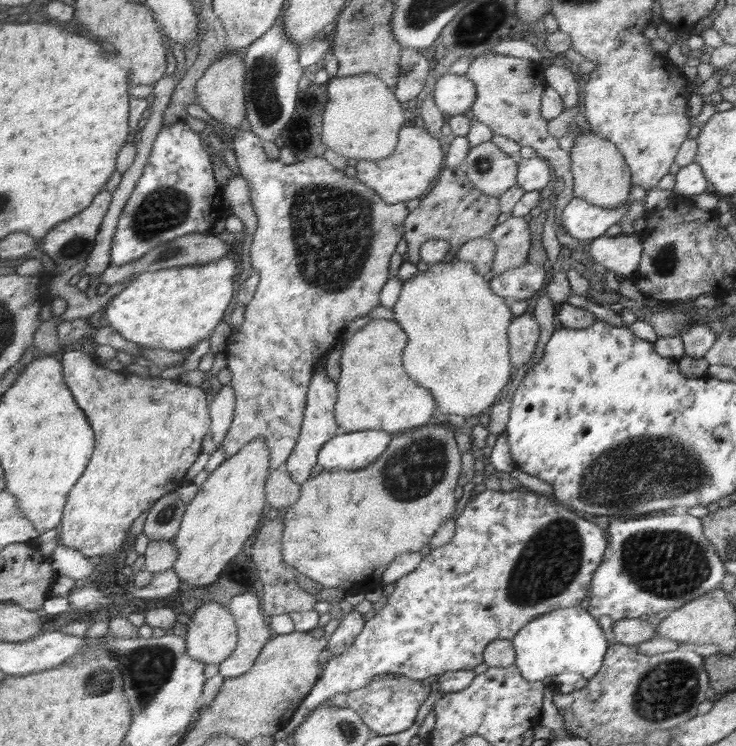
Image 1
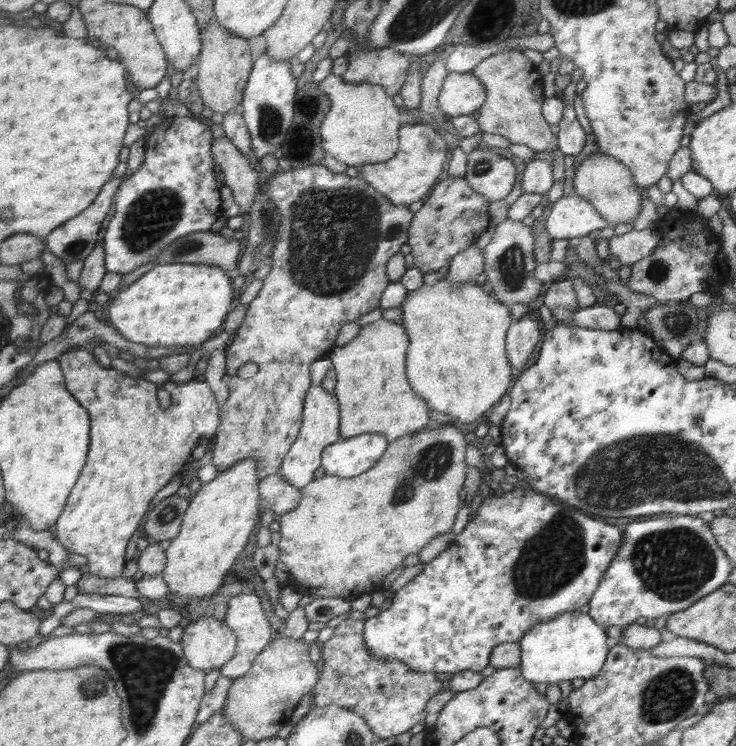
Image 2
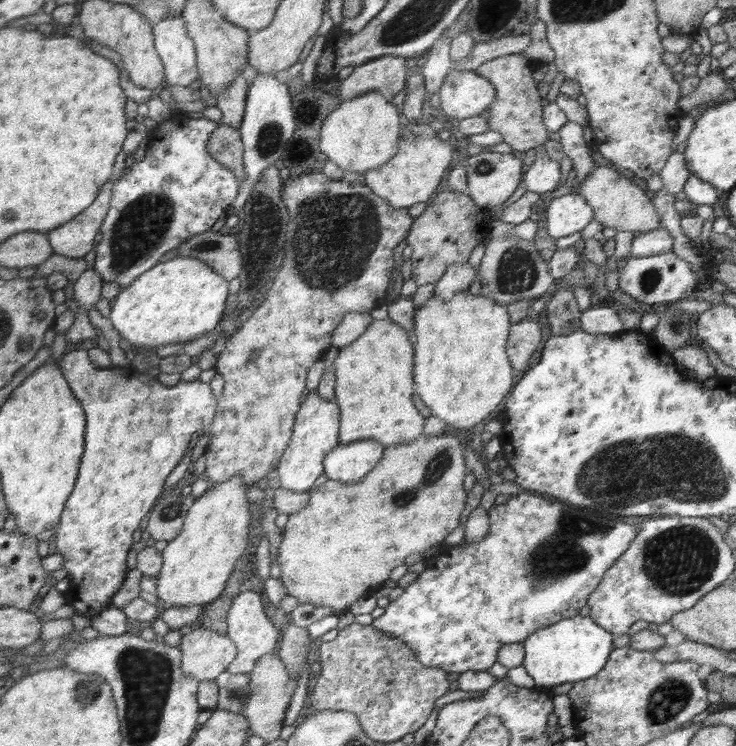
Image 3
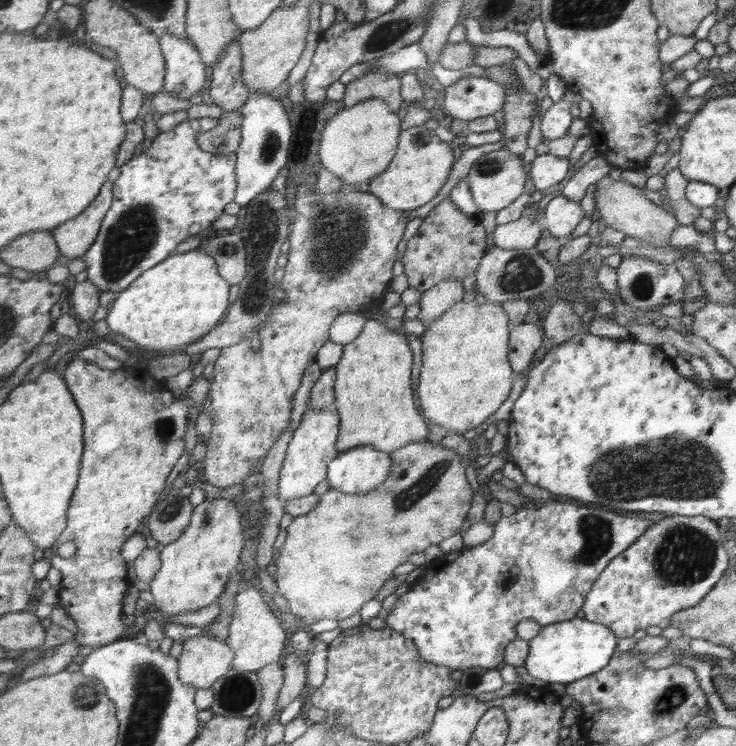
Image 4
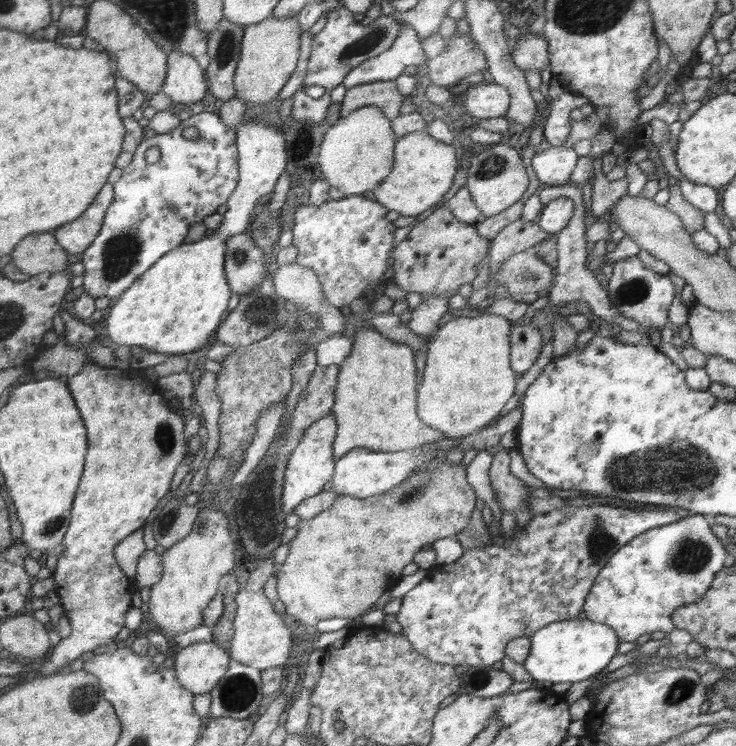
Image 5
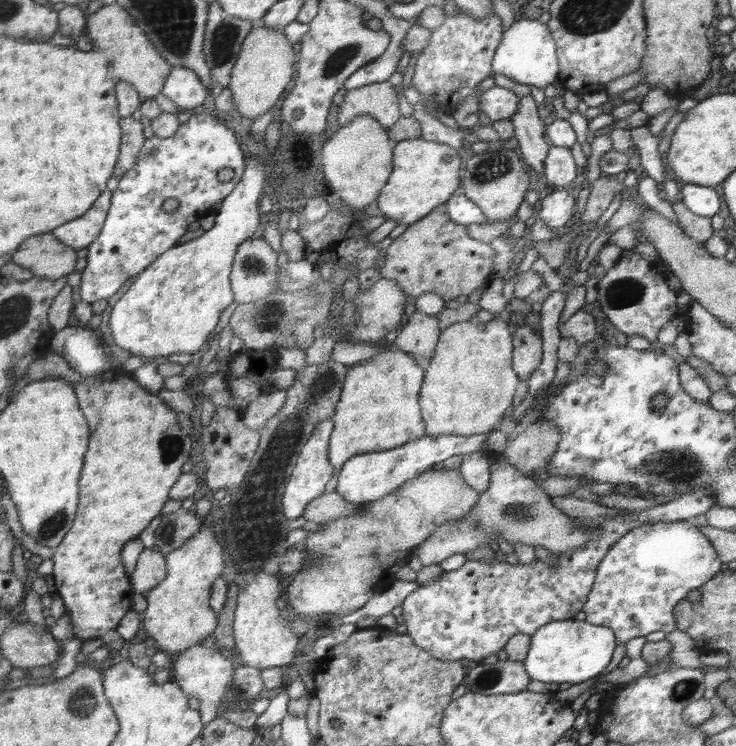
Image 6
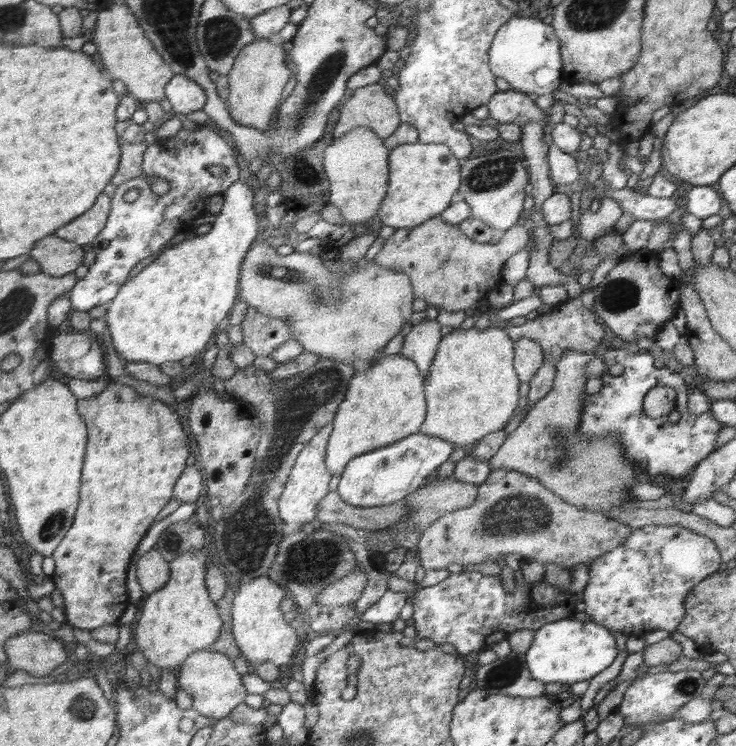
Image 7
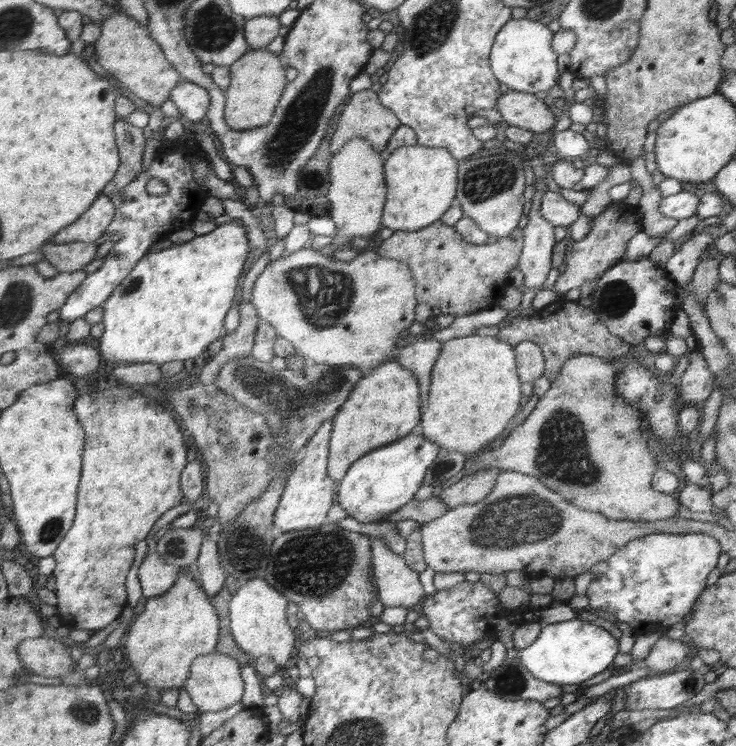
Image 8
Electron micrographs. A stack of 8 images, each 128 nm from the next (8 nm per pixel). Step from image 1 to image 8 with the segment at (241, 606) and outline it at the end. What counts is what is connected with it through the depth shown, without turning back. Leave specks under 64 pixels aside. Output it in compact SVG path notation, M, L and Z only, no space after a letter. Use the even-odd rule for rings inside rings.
M262 576L249 580L233 594L229 604L230 630L244 652L251 652L255 658L268 656L278 666L284 666L296 644L294 632L286 622L286 604L288 600Z

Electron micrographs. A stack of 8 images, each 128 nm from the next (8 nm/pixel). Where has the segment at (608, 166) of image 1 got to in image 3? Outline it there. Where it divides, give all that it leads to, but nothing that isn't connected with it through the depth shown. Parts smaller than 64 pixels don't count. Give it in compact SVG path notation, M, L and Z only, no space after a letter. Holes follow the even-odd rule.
M596 167L588 175L586 182L582 182L578 192L593 207L593 211L596 213L594 219L604 227L633 233L645 233L662 227L660 213L657 212L655 206L652 206L650 198L644 194L644 190L640 186L636 186L636 183L632 184L628 178L624 178L624 174L618 174L611 167Z

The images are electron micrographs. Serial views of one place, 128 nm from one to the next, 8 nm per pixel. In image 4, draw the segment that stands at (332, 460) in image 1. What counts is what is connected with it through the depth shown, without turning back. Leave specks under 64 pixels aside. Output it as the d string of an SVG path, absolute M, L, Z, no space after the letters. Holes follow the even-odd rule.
M370 446L355 447L329 464L329 485L345 493L372 491L388 479L393 465L388 452Z

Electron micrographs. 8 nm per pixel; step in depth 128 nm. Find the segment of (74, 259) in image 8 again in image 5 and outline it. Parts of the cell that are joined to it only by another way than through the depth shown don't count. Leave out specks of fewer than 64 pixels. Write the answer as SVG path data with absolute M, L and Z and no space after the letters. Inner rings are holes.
M48 231L41 234L27 236L22 244L18 243L16 250L11 254L12 262L18 265L24 272L33 276L48 272L70 271L70 254L57 239L54 232Z

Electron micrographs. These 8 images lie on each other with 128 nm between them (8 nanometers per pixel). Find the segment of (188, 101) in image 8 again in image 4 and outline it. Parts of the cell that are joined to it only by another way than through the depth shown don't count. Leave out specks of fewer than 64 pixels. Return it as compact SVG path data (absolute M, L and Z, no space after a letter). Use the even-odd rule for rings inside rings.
M170 33L165 35L161 38L161 44L169 71L164 90L189 100L204 90L210 78L204 57L192 42Z

